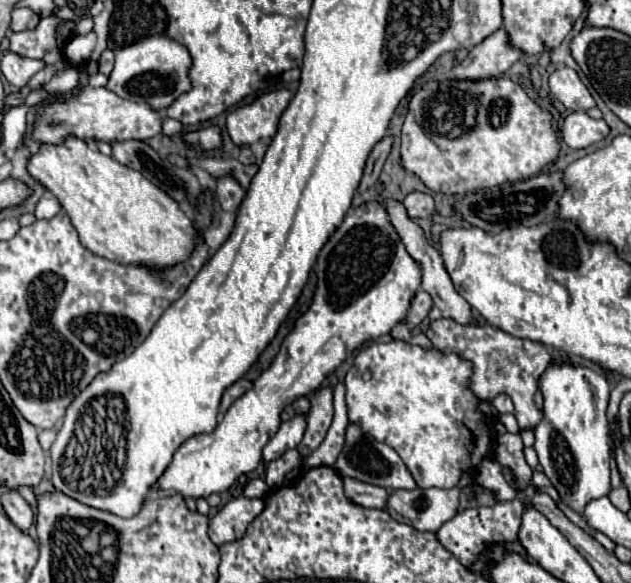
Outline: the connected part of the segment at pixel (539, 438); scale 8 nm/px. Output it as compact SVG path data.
M551 365L539 379L539 389L543 389L543 421L535 429L535 451L539 463L543 463L545 475L551 481L551 487L557 491L559 501L565 503L575 513L583 513L589 501L607 497L611 491L611 449L609 449L609 421L607 421L607 403L609 403L609 381L591 367L571 367L571 365Z

